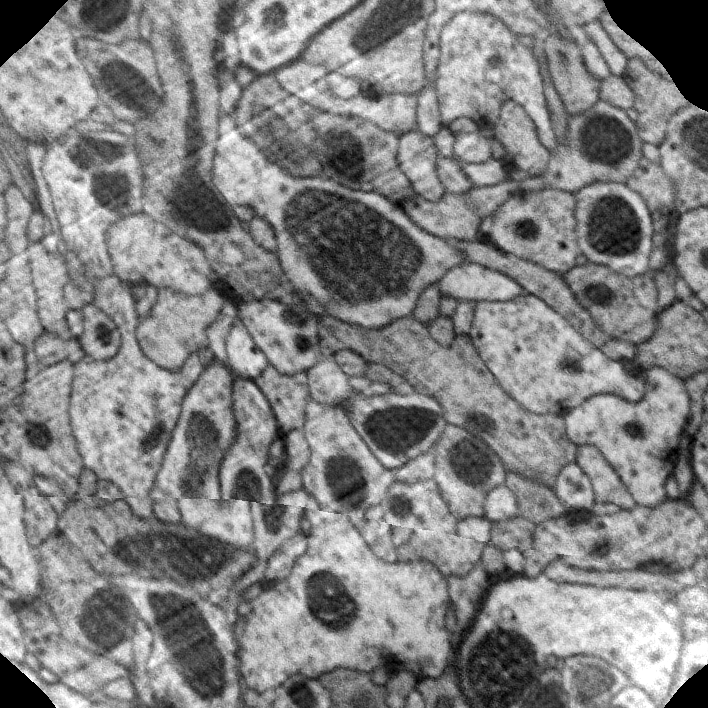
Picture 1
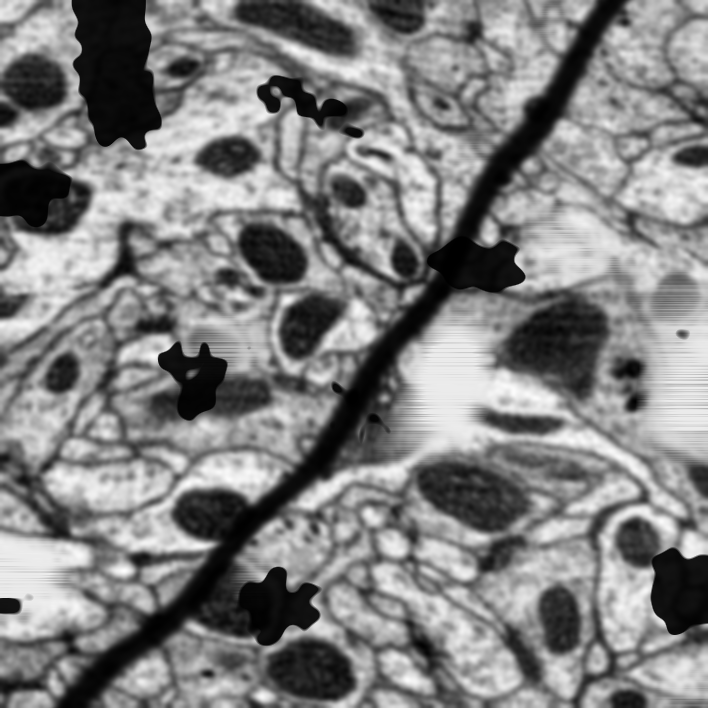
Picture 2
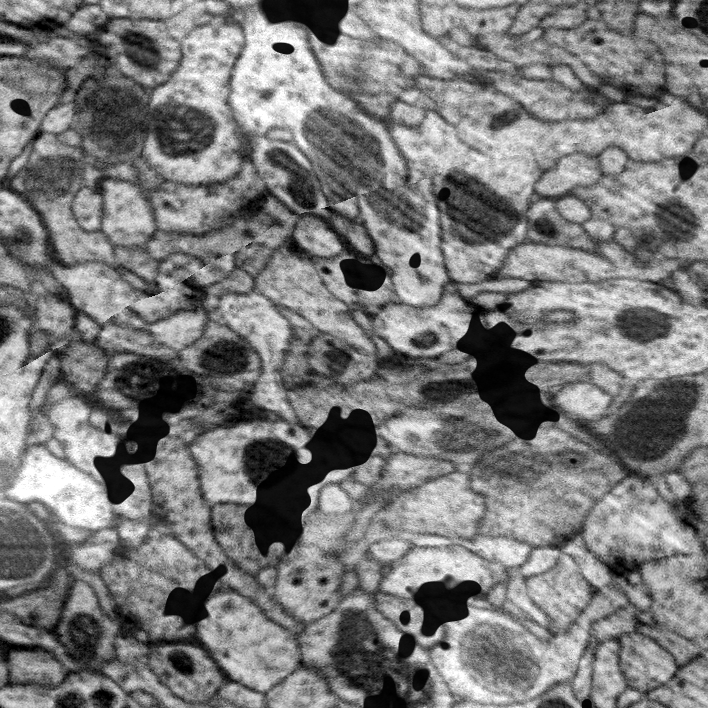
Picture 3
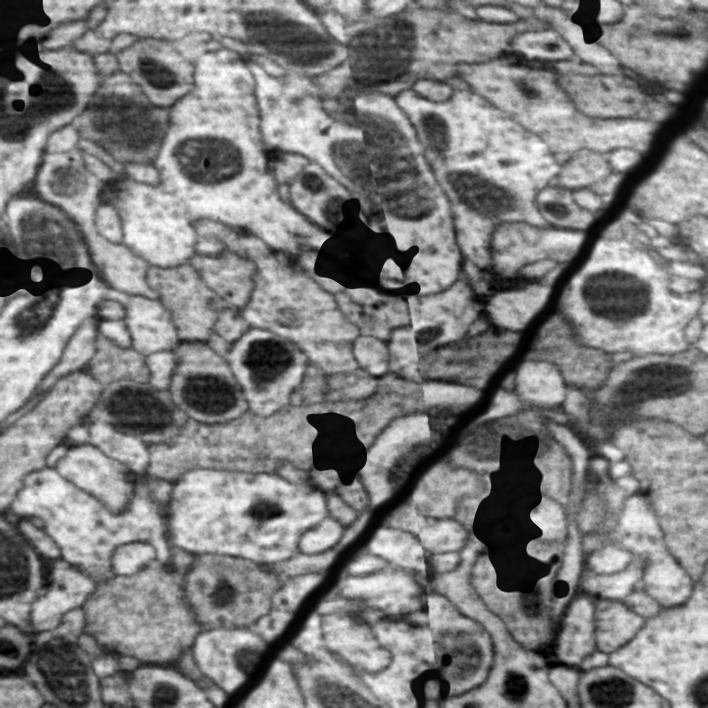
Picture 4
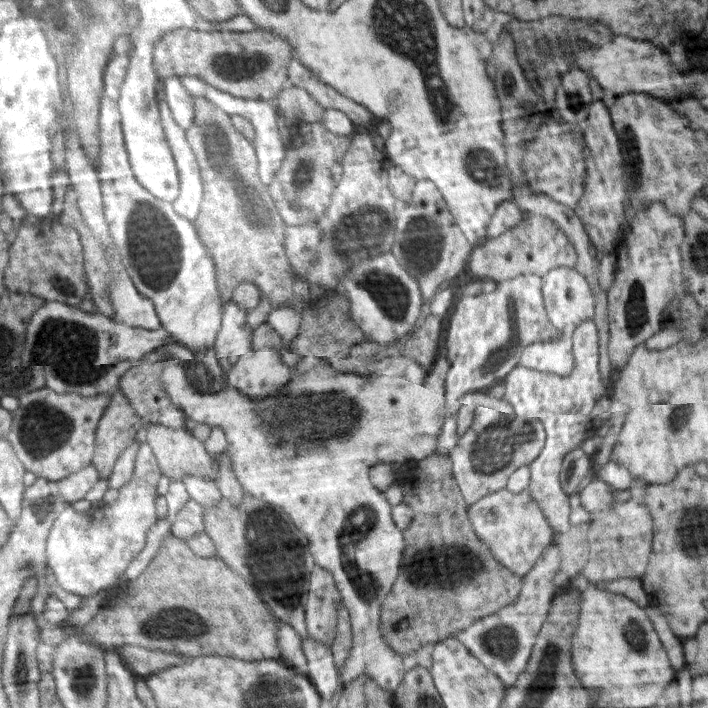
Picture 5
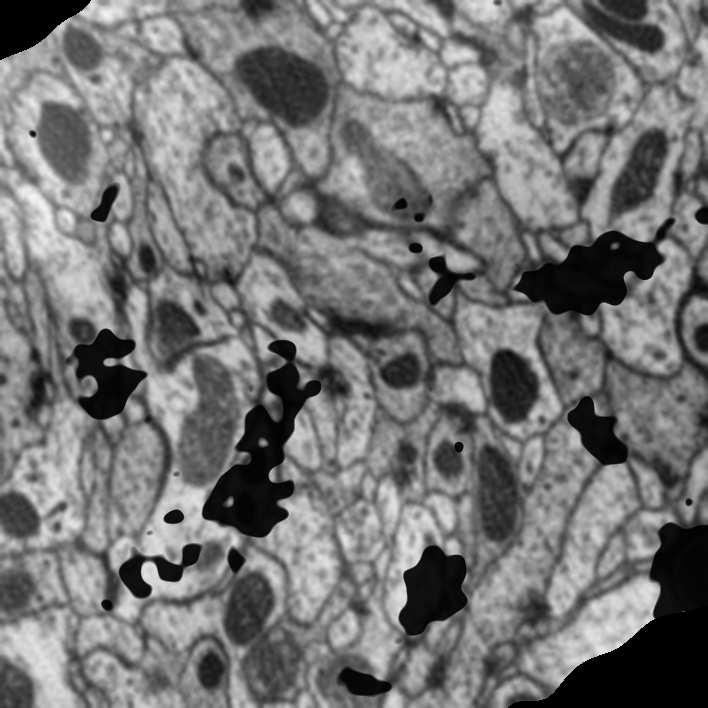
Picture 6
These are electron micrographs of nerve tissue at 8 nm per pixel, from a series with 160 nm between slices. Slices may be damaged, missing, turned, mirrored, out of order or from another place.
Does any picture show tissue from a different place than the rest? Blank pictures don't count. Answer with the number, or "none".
none

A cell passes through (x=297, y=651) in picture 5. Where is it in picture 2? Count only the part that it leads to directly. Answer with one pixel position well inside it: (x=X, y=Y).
(x=559, y=528)

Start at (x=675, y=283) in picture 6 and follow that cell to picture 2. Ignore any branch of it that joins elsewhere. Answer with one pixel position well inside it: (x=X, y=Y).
(x=227, y=599)

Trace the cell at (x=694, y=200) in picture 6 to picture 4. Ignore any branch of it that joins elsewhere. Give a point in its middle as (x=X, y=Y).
(x=274, y=697)

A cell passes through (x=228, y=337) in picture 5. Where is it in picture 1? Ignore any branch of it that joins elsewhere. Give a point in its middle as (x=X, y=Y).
(x=467, y=280)

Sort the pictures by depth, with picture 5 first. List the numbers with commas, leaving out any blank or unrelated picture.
5, 2, 1, 4, 3, 6

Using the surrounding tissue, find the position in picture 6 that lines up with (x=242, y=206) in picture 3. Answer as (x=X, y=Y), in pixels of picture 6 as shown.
(x=295, y=506)

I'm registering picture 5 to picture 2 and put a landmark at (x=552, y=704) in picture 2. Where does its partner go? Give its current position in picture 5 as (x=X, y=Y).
(x=69, y=629)

